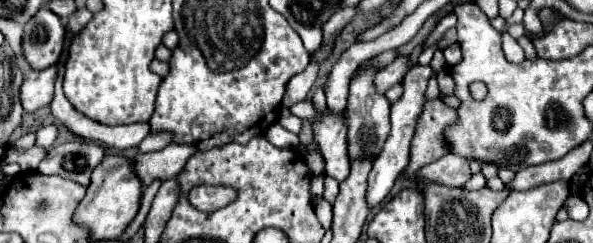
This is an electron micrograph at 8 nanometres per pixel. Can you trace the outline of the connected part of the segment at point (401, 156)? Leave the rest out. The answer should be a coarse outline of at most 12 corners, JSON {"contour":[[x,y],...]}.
{"contour":[[414,66],[390,108],[392,130],[374,162],[366,202],[376,208],[410,162],[410,140],[434,70]]}

